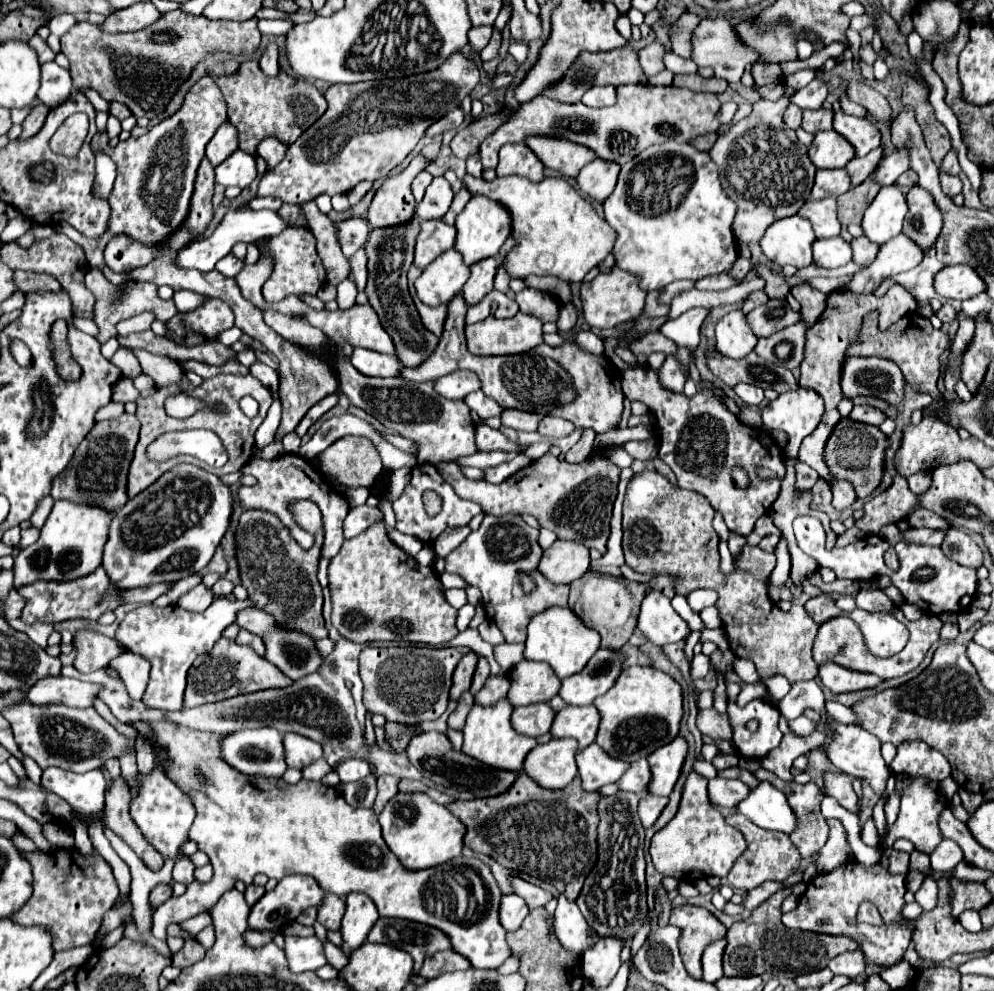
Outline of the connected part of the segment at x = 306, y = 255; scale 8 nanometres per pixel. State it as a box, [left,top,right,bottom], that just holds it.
[262,229,326,301]

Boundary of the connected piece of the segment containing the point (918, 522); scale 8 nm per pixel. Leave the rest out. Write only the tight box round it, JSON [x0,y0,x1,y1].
[908,508,948,529]

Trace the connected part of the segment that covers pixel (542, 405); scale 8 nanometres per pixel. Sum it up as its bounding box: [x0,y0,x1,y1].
[400,295,624,433]

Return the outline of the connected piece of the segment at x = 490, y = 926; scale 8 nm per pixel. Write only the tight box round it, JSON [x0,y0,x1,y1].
[150,723,510,969]

